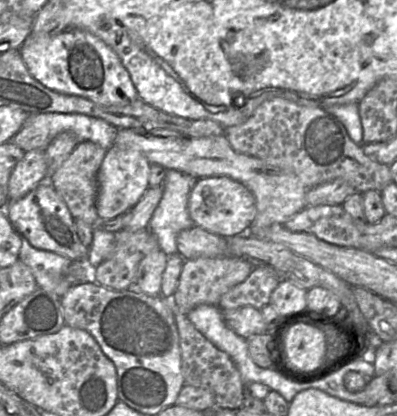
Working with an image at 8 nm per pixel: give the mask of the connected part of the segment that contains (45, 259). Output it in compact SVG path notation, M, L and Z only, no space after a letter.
M22 236L19 260L30 268L37 287L41 289L61 297L72 286L68 277L72 261L60 254L34 248Z

